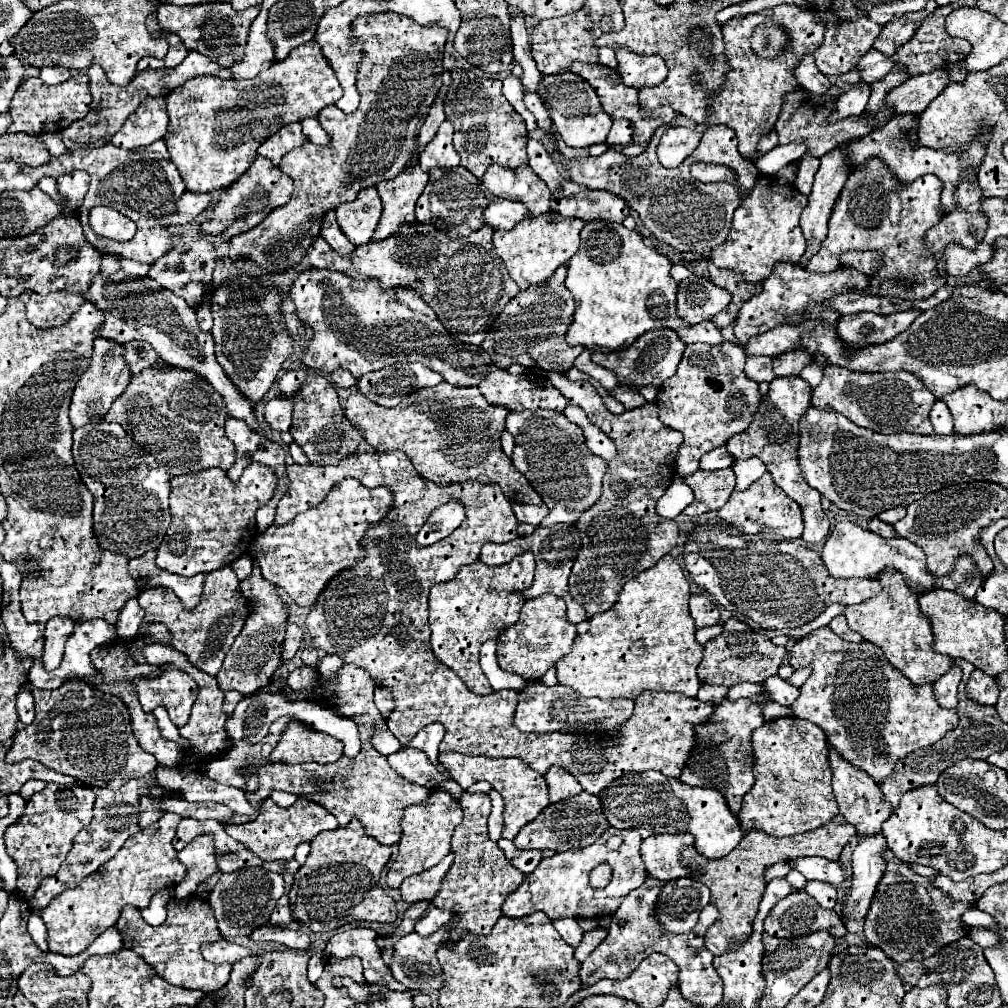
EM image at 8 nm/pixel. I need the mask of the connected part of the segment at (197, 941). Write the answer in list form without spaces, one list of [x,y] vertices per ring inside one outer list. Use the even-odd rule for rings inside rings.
[[[190,895],[186,899],[170,899],[168,917],[158,927],[152,927],[146,921],[142,921],[140,911],[132,905],[126,905],[120,913],[120,919],[116,921],[116,929],[122,935],[124,947],[138,953],[150,967],[154,967],[156,975],[168,981],[170,985],[208,993],[208,991],[218,991],[230,979],[232,971],[230,964],[212,965],[200,953],[202,943],[218,941],[222,939],[222,935],[218,931],[210,903],[206,899],[200,899],[198,895]]]

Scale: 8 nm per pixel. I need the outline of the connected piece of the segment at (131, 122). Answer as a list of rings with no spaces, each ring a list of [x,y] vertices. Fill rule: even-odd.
[[[164,97],[146,99],[142,107],[138,107],[138,111],[132,113],[128,121],[120,127],[120,131],[112,137],[112,143],[124,149],[148,147],[164,137],[166,127],[168,127],[166,99]]]

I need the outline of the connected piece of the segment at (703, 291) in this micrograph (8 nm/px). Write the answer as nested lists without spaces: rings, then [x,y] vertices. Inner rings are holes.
[[[690,275],[678,287],[678,315],[690,325],[698,325],[720,313],[730,299],[728,291],[710,279]]]

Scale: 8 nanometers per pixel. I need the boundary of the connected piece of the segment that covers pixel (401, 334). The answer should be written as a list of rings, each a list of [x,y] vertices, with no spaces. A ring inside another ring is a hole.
[[[308,269],[298,275],[290,293],[298,319],[314,329],[314,337],[302,357],[302,363],[310,369],[322,373],[348,369],[360,379],[366,373],[394,363],[418,361],[440,373],[452,385],[480,387],[488,403],[502,405],[508,411],[554,409],[562,413],[568,405],[564,395],[546,377],[532,373],[510,375],[498,369],[480,347],[466,345],[460,339],[452,341],[452,335],[442,327],[432,307],[416,291],[382,291],[378,281],[364,283],[338,271]]]

